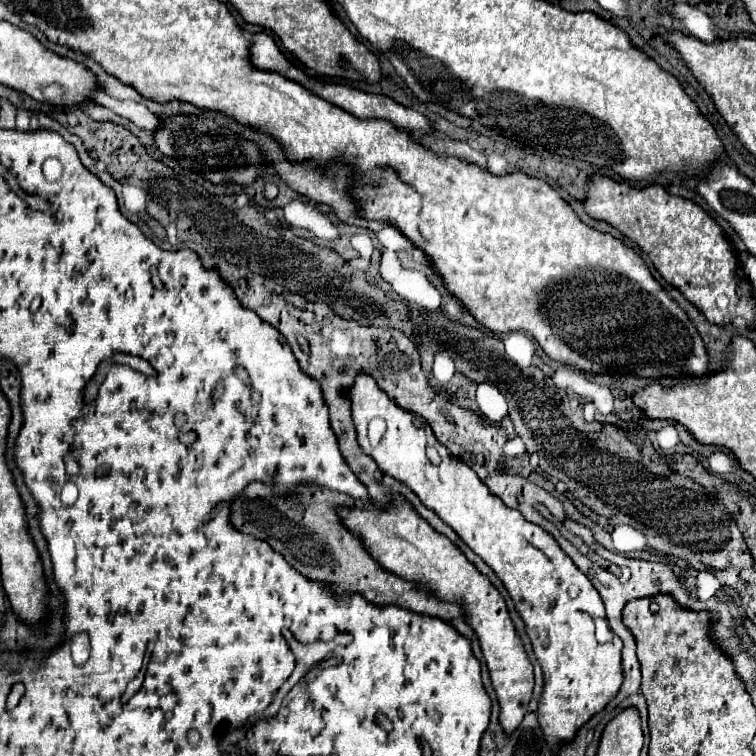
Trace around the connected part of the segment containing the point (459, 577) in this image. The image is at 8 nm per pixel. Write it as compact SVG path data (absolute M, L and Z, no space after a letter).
M398 498L394 506L390 506L388 510L340 508L338 514L344 520L344 524L348 524L348 528L364 540L372 558L376 558L380 566L408 580L426 584L436 596L444 600L458 600L468 608L468 622L480 638L492 686L500 702L500 724L504 732L512 732L512 728L518 728L532 698L534 674L532 664L528 662L528 656L524 652L524 646L508 616L506 604L502 596L496 592L496 588L490 584L490 580L486 580L486 576L482 576L448 538L432 530L430 524L422 520L414 512L414 508L406 504L402 498Z

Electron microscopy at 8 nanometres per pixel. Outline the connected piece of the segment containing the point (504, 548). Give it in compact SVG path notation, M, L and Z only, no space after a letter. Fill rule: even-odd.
M358 372L356 380L350 388L350 404L352 404L352 422L358 432L358 444L360 448L372 456L372 460L378 464L378 468L400 480L404 486L408 486L420 502L434 510L448 526L452 526L454 532L494 570L494 574L500 578L504 588L508 590L516 612L526 624L526 634L532 642L534 654L542 666L544 672L544 692L540 698L540 726L544 730L544 736L548 738L548 744L560 746L562 740L572 740L576 730L586 724L596 712L600 712L618 692L622 682L622 666L620 666L620 650L622 640L614 636L612 644L600 644L594 636L594 618L606 616L604 604L600 600L600 594L592 586L592 582L580 572L580 568L574 566L570 556L562 552L558 542L550 532L546 532L542 526L536 526L528 522L520 510L504 506L504 502L498 496L492 496L488 486L468 468L460 458L448 456L448 450L436 440L432 428L428 428L428 422L420 416L412 416L412 412L404 412L378 384L374 376L368 376L368 372ZM372 418L384 418L386 432L384 440L380 440L376 446L370 446L368 440L368 424ZM428 448L434 448L440 454L440 464L432 464L428 460Z

